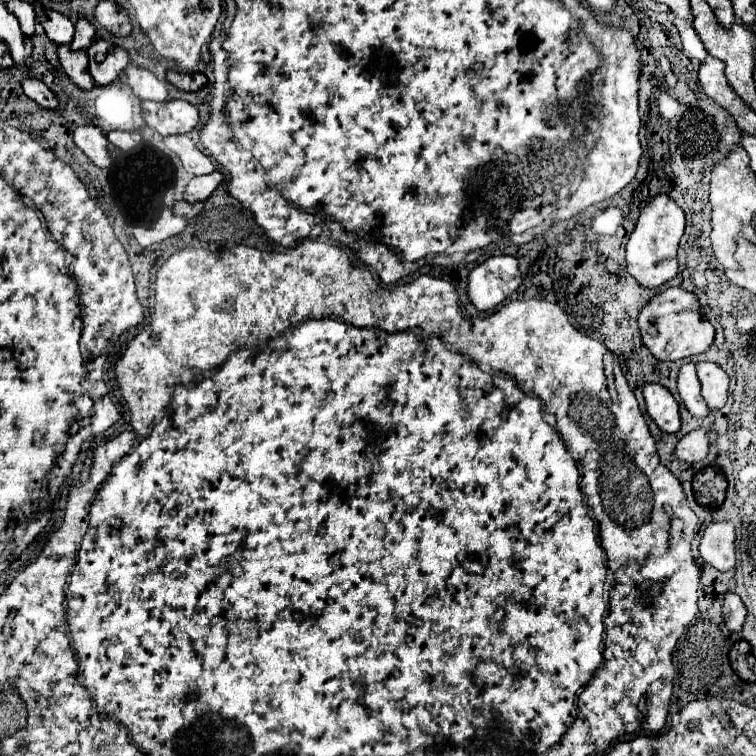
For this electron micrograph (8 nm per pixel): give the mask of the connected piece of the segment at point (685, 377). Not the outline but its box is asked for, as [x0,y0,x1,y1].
[677,362,711,418]

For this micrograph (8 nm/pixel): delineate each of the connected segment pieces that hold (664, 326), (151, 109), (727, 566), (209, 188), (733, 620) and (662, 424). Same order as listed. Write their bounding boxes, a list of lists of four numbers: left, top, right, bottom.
[[639,288,715,360],[141,100,201,136],[699,522,735,572],[185,172,223,202],[723,594,745,632],[643,384,681,434]]

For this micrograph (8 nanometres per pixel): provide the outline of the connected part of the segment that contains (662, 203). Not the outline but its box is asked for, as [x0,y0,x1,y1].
[627,196,685,288]

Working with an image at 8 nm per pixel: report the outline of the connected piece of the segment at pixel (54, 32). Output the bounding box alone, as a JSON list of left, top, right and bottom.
[35,8,75,44]

